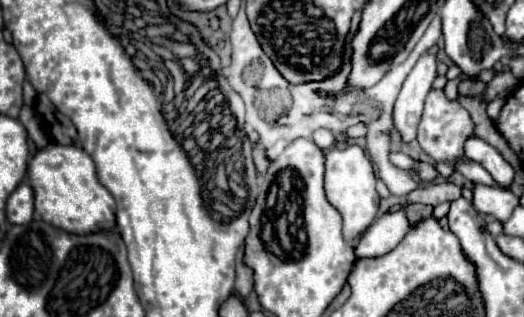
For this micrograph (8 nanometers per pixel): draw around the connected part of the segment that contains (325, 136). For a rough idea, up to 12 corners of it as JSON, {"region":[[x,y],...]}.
{"region":[[326,128],[312,134],[322,150],[336,144],[336,136]]}

